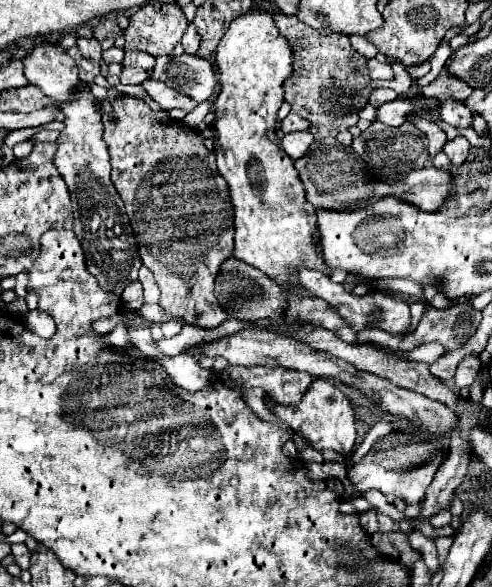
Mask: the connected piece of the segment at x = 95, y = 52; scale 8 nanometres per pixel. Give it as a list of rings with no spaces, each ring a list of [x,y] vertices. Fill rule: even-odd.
[[[78,37],[78,49],[82,51],[84,57],[88,59],[94,59],[94,61],[100,61],[102,63],[102,49],[100,49],[100,43],[92,37],[92,39],[84,39],[84,37]]]

